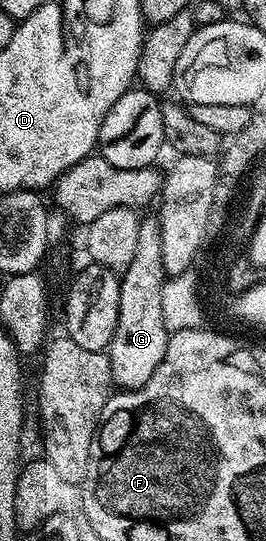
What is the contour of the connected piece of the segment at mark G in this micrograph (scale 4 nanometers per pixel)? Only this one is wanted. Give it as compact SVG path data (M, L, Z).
M157 217L142 218L140 236L136 236L136 252L132 256L132 264L120 274L120 316L116 320L116 332L110 341L108 357L110 359L110 377L115 387L123 390L133 390L136 386L143 386L156 372L156 368L164 360L168 329L164 320L165 303L165 268L162 260L164 252L160 252L160 224Z

